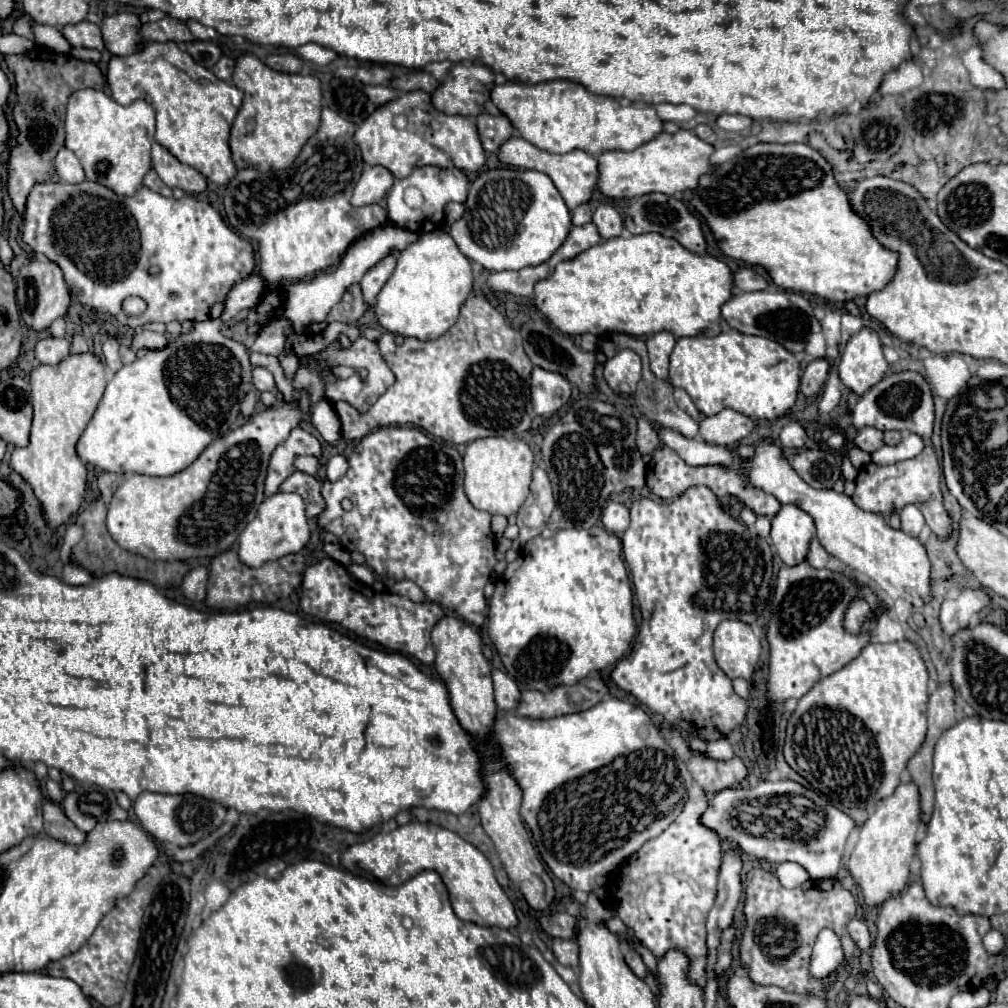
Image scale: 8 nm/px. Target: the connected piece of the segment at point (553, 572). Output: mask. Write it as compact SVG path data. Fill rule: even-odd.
M596 524L588 530L562 530L552 538L536 536L518 552L518 558L508 564L504 574L496 580L490 598L488 636L506 672L522 688L548 692L562 684L576 684L588 674L616 664L636 634L632 612L632 588L622 562L620 540Z

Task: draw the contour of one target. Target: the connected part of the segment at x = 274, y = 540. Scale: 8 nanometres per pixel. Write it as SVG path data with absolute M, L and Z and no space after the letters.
M278 492L274 496L264 498L264 502L258 508L256 518L240 534L240 550L238 550L240 560L246 566L258 568L268 560L278 560L286 554L300 552L310 542L310 526L308 526L304 508L306 508L304 500L298 494Z

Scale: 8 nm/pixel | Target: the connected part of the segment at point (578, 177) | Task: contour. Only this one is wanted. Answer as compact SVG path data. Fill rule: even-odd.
M514 136L514 138L510 138L508 142L502 144L502 148L498 150L498 158L508 166L528 168L528 170L538 170L538 172L548 174L552 178L554 186L558 188L558 192L562 194L562 198L564 198L566 206L570 208L570 212L574 208L578 208L580 204L590 202L592 192L596 190L596 184L598 184L598 178L600 178L596 156L592 156L584 150L572 150L568 154L550 154L550 152L540 150L534 144L526 142L524 138L518 138L518 136Z

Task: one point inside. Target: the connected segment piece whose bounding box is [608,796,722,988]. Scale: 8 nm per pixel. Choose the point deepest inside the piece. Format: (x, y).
(664, 897)

